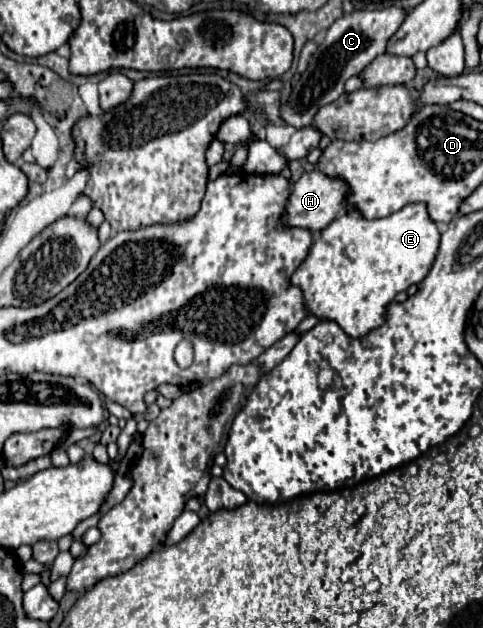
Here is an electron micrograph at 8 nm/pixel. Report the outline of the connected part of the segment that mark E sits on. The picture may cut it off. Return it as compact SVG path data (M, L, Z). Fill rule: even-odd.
M408 204L376 220L366 220L356 210L350 210L320 232L290 282L302 290L306 310L312 316L340 324L350 338L362 338L386 322L388 306L398 292L426 278L438 244L438 228L424 204Z

